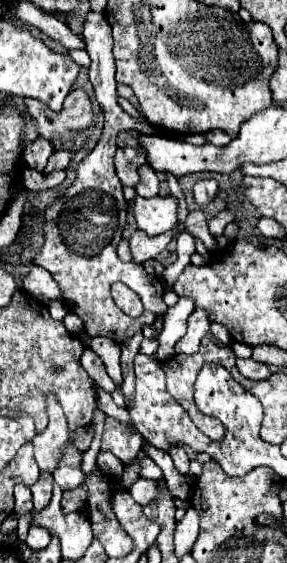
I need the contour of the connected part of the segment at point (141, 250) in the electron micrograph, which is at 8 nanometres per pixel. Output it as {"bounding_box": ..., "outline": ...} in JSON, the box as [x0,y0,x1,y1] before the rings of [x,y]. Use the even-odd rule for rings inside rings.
{"bounding_box":[130,232,174,264],"outline":[[[134,232],[130,238],[130,248],[132,248],[132,258],[136,264],[142,264],[146,260],[156,258],[162,250],[166,250],[166,246],[172,242],[174,232],[164,232],[158,236],[144,236],[144,232]]]}

